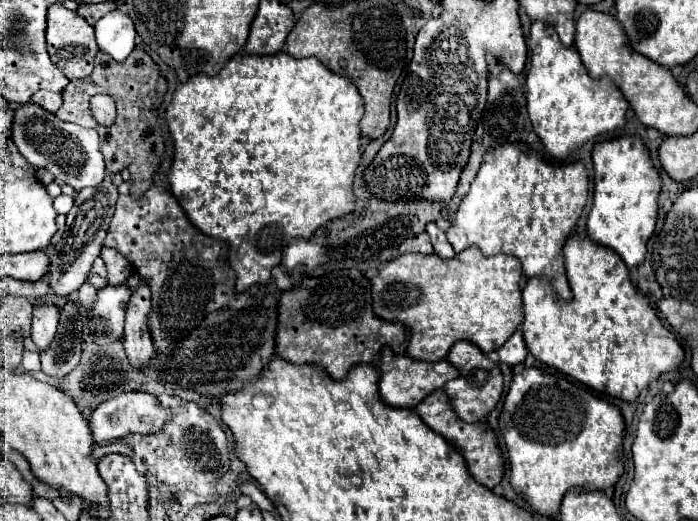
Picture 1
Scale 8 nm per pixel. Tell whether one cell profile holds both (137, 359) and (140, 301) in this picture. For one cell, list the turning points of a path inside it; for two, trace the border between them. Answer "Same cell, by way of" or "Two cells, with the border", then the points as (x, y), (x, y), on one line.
Same cell, by way of (129, 330)

